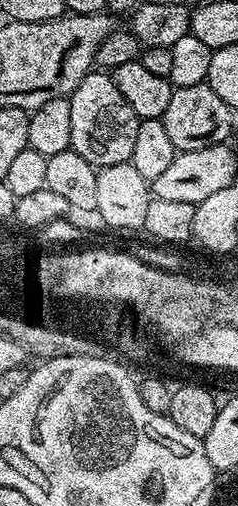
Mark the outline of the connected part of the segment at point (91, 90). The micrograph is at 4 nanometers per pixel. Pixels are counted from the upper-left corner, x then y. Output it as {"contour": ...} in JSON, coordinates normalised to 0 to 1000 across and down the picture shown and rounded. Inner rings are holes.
{"contour":[[[450,140],[366,144],[357,156],[324,164],[290,198],[307,249],[290,275],[311,302],[403,330],[546,320],[592,235],[492,176],[479,150]]]}

